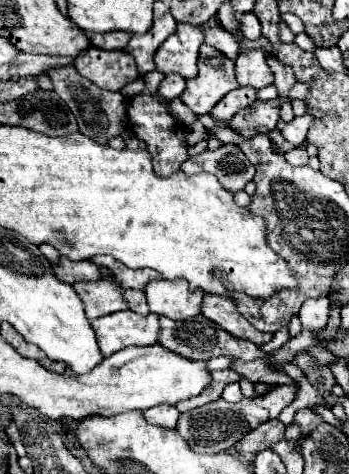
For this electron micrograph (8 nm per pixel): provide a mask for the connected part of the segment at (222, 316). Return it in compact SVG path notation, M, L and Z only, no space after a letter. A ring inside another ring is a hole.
M205 294L203 298L203 306L201 312L213 320L215 324L219 324L223 330L227 330L229 334L237 336L237 338L245 338L255 342L257 346L263 346L265 342L269 342L273 338L273 334L263 334L259 332L255 326L251 326L251 322L247 318L243 318L237 310L237 304L233 304L235 300L227 298L227 296L215 296L215 294Z

